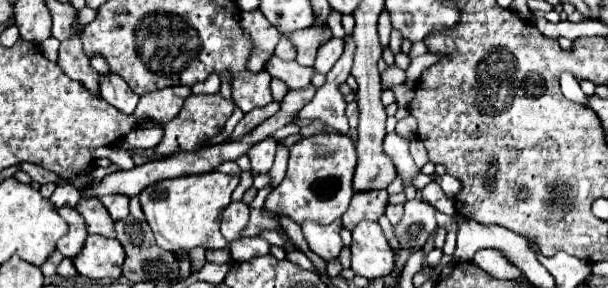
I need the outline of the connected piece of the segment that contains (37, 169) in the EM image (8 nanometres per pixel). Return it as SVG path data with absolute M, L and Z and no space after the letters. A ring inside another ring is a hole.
M19 164L19 168L25 170L25 172L31 176L31 180L35 180L35 182L39 182L39 184L57 182L57 178L59 178L57 174L45 170L45 168L41 168L41 166L35 166L35 164Z

